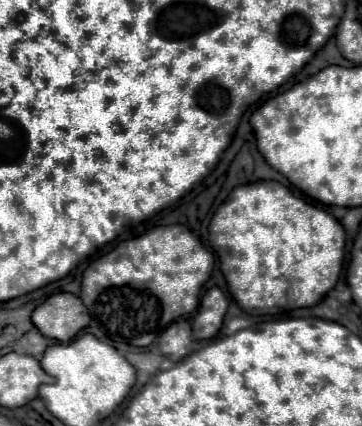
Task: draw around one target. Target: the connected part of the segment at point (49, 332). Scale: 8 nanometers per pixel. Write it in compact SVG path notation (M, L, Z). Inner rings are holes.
M55 293L31 315L33 325L51 339L71 341L91 321L81 299L73 293Z

